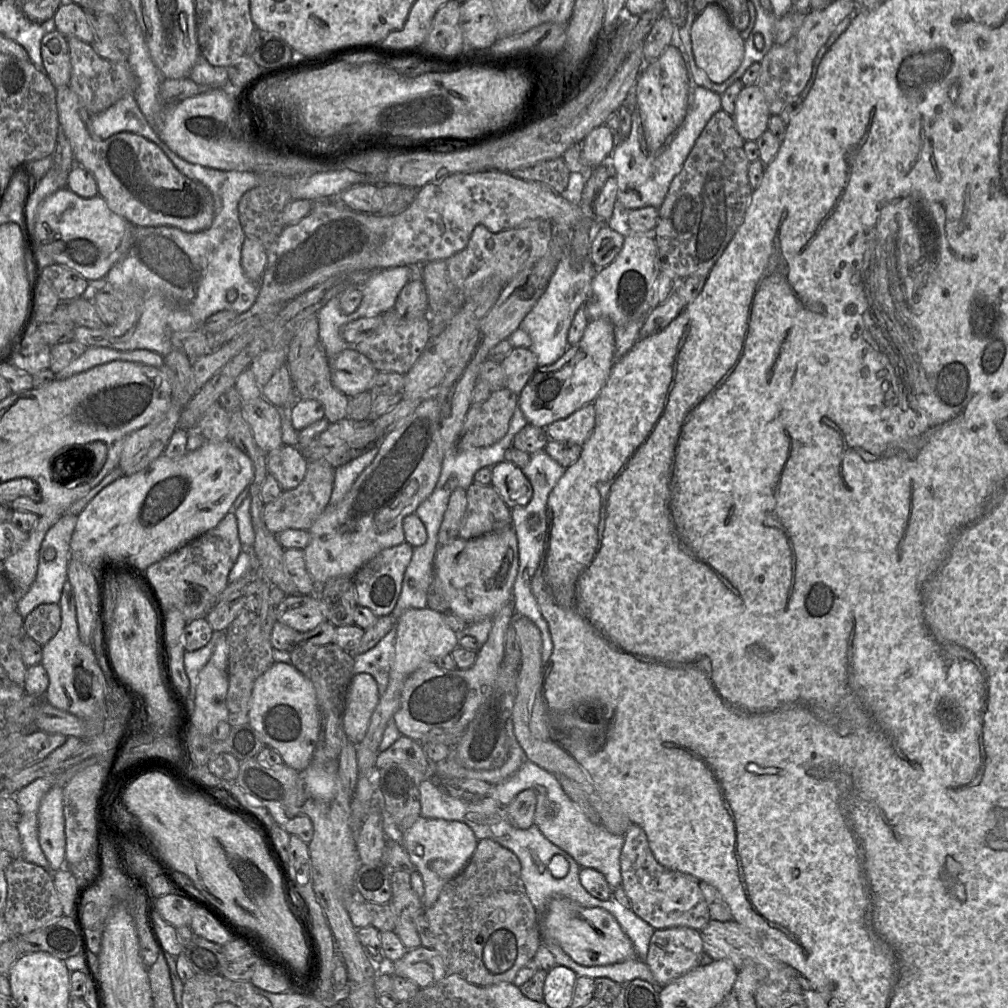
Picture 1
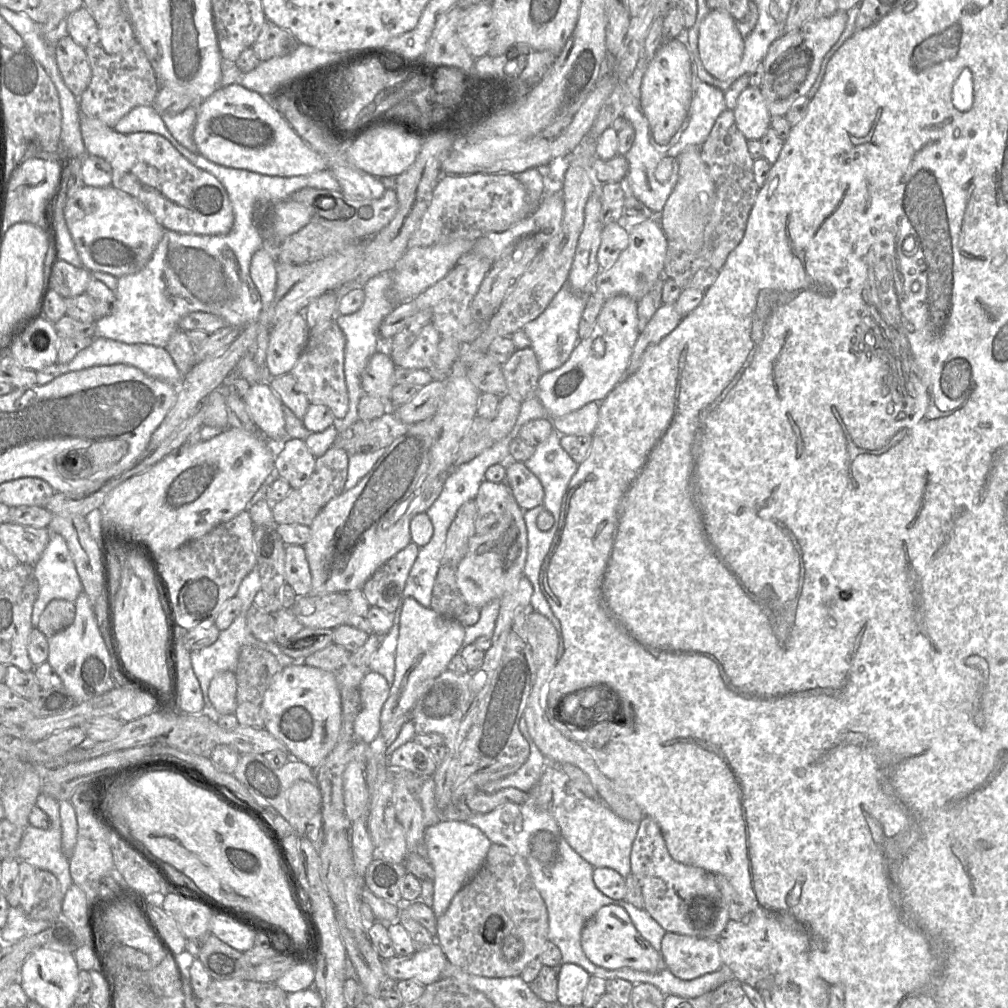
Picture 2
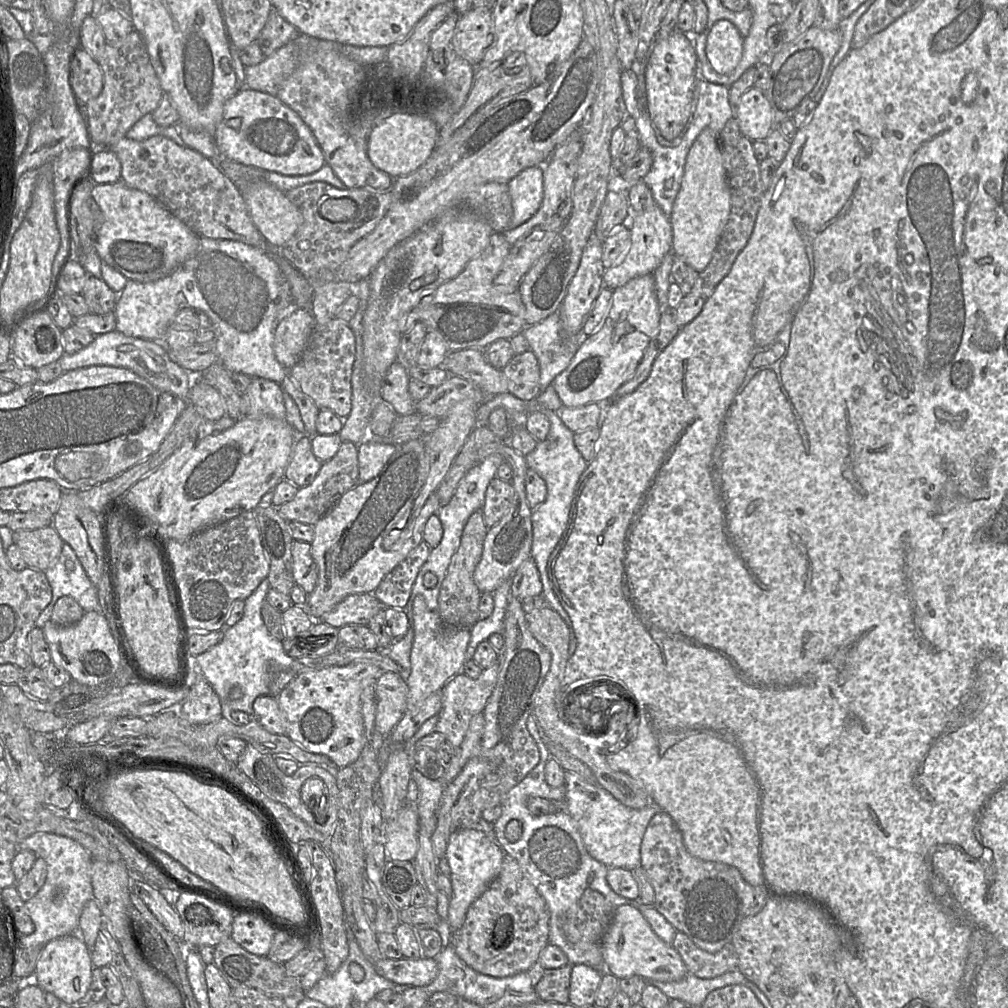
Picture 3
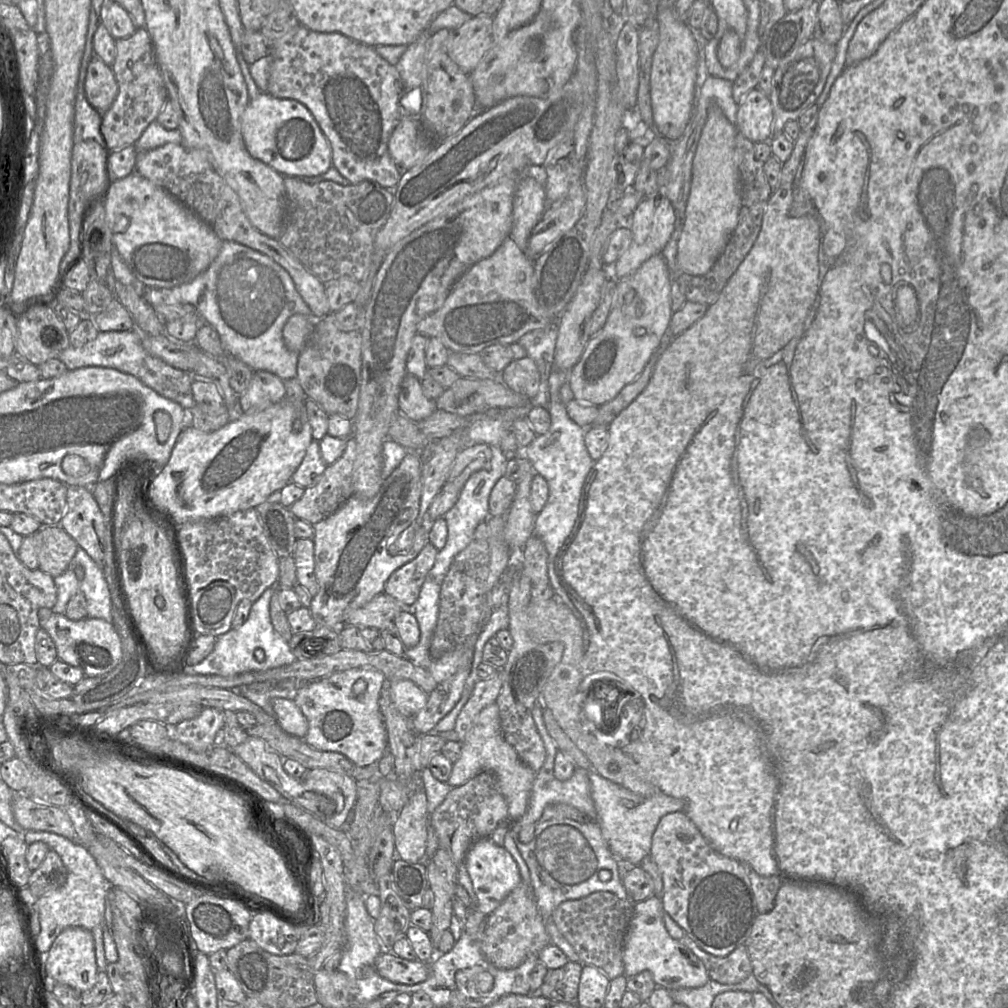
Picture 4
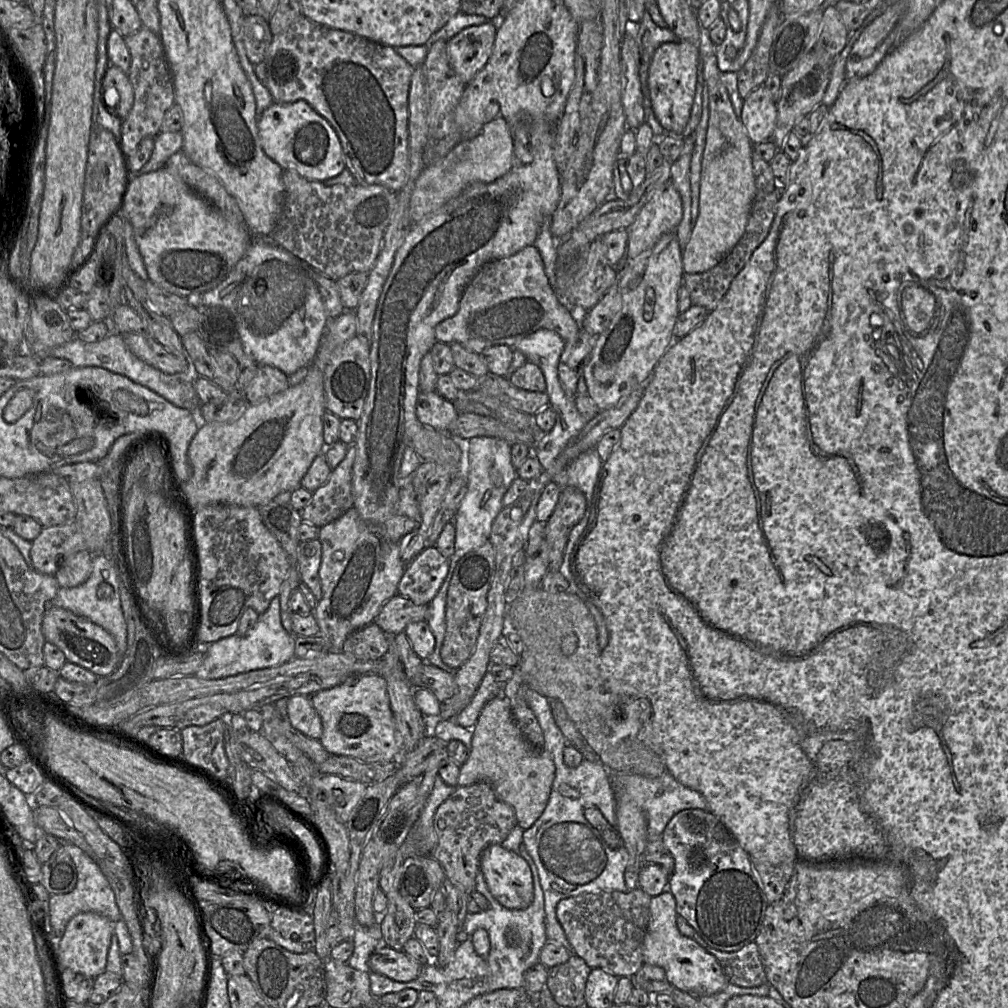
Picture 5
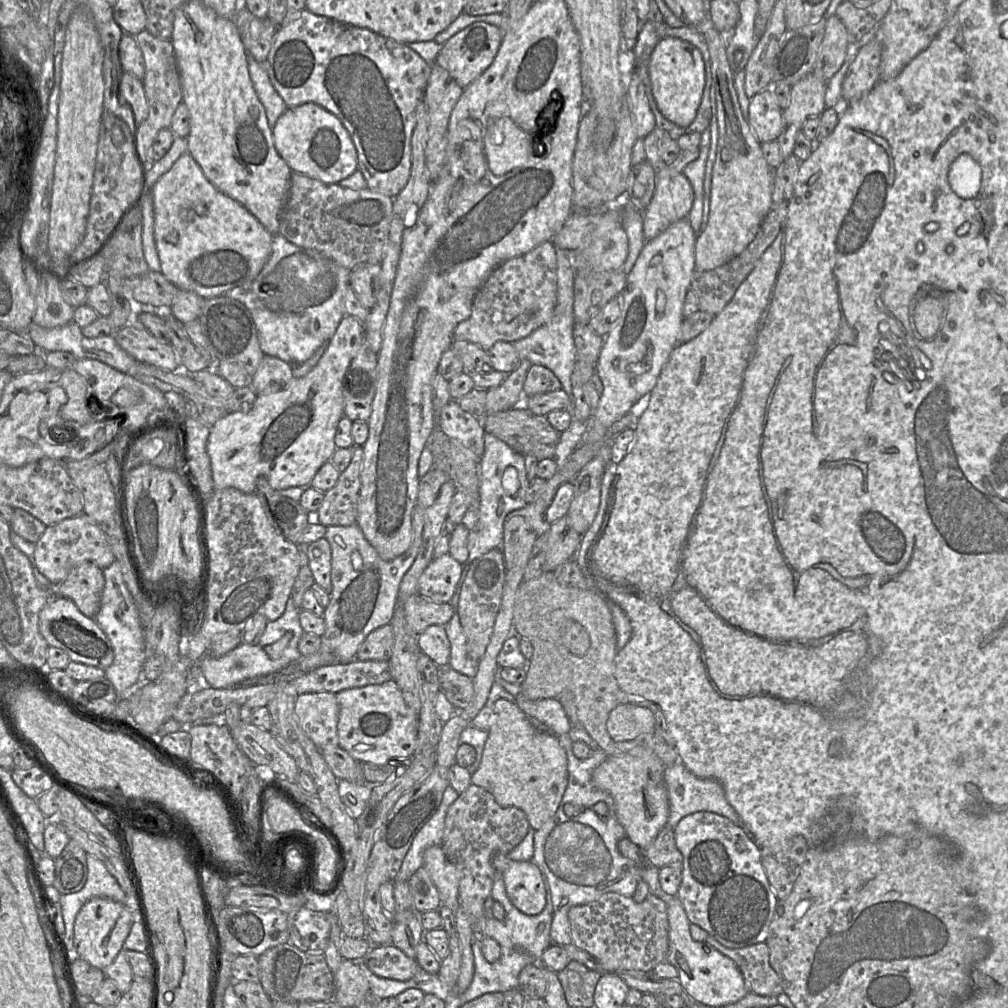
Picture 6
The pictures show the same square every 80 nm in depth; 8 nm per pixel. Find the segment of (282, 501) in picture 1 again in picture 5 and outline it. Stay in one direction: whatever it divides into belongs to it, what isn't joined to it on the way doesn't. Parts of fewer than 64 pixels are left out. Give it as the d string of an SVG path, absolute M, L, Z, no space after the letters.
M349 445L345 458L332 469L328 481L315 491L311 501L300 510L304 522L322 527L354 507L352 493L356 445Z

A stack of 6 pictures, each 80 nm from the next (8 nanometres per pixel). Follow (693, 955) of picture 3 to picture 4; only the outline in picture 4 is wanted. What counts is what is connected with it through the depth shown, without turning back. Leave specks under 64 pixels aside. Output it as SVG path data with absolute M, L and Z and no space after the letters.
M688 934L678 940L704 964L711 980L722 984L736 984L753 976L748 949L736 948L727 956L714 956L703 950Z

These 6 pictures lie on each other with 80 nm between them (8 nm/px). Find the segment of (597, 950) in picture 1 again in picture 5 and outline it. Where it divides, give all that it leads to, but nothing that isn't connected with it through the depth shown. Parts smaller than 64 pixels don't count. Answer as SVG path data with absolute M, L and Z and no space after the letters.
M664 892L651 898L650 920L643 941L644 965L656 965L666 972L666 981L696 997L723 991L729 981L717 958L707 948L683 936L677 927L678 913L672 893Z

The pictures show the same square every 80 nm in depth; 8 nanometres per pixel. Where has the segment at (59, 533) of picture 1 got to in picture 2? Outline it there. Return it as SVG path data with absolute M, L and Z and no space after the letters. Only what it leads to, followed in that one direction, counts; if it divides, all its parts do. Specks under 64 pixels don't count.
M50 531L49 542L33 567L38 582L32 611L32 624L36 627L50 601L64 599L75 602L83 593L83 587L68 545L56 532Z

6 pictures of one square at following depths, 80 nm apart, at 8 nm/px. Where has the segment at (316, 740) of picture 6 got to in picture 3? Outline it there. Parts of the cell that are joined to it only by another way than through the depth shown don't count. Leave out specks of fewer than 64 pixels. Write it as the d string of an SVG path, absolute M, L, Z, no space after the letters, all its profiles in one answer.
M262 695L253 703L253 716L267 731L275 734L286 734L287 718L281 709L277 696Z

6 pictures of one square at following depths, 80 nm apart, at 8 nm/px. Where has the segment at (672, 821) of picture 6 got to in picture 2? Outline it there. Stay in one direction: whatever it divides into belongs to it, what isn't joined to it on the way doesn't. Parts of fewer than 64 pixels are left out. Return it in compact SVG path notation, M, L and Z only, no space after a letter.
M548 764L539 783L550 784L552 798L546 809L555 818L561 834L568 844L594 868L610 868L626 878L631 874L630 855L639 823L624 820L602 801L586 797L571 782L568 775L557 767Z

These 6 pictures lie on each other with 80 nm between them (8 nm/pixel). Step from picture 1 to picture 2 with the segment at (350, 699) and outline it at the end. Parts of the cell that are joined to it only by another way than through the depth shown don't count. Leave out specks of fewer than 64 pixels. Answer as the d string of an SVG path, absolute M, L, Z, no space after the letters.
M367 672L360 684L360 710L353 723L353 732L365 743L372 742L380 732L380 715L390 684L376 672Z

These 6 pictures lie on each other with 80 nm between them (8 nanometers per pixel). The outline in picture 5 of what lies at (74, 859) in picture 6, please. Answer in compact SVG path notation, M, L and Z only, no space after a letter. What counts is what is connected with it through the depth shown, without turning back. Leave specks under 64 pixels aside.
M59 848L42 864L41 884L50 895L71 892L77 883L77 869L66 849Z

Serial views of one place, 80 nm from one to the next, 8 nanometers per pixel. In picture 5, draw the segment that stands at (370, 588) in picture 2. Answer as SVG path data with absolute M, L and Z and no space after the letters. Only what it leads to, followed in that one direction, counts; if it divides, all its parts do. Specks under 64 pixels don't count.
M428 546L407 566L401 577L397 595L417 605L427 605L438 593L450 569L448 558Z

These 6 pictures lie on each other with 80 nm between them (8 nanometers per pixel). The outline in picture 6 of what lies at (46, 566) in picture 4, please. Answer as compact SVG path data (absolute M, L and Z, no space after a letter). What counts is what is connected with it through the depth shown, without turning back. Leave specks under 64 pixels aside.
M83 562L70 570L66 579L55 587L55 593L71 599L84 615L95 618L101 608L104 585L103 569L92 562Z

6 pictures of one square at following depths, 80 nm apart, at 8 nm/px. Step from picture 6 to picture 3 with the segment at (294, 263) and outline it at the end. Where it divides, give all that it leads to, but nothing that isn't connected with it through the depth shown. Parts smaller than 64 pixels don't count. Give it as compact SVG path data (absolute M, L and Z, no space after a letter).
M200 237L197 250L170 275L153 282L128 279L113 310L116 331L162 341L176 314L187 307L203 311L215 332L218 361L231 373L281 383L290 371L276 359L273 342L279 322L300 307L278 263L265 250L228 239Z

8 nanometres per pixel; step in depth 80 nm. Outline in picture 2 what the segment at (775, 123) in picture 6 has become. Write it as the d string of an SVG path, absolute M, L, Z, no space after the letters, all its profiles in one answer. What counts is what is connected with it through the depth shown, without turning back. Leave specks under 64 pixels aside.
M748 86L738 97L734 110L738 129L749 140L760 140L770 128L771 115L759 88Z

